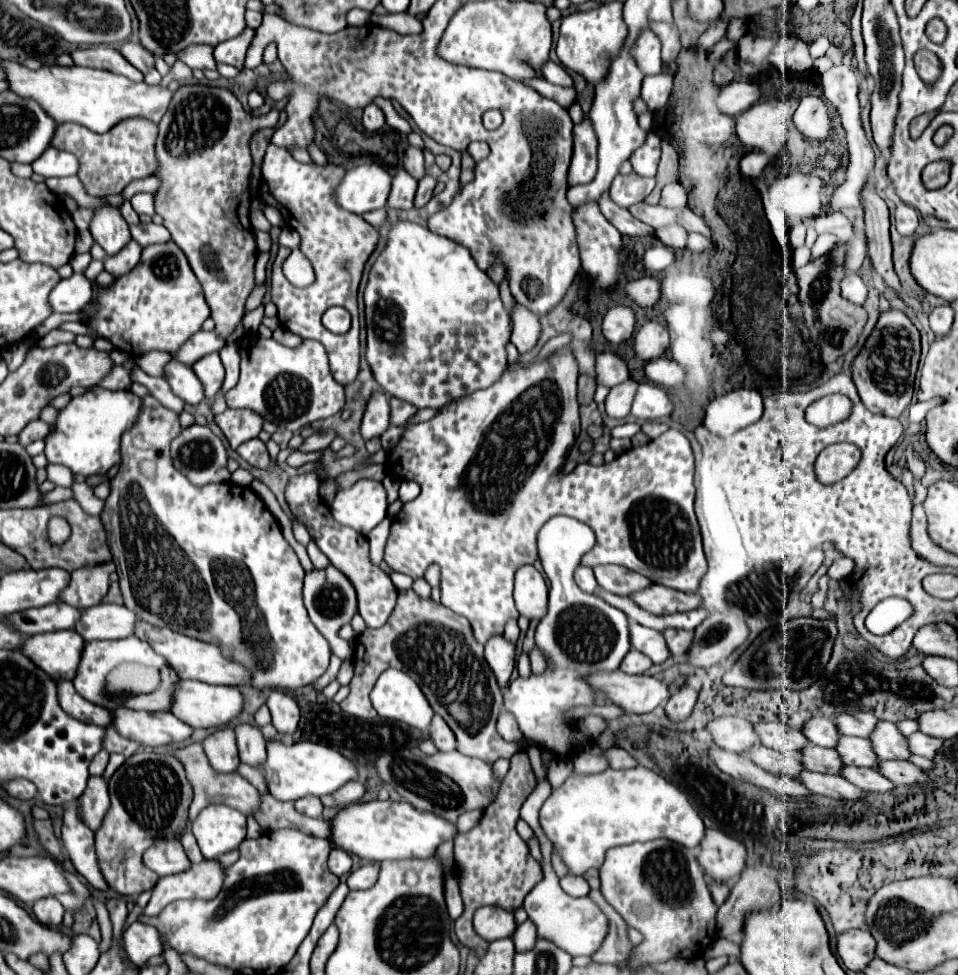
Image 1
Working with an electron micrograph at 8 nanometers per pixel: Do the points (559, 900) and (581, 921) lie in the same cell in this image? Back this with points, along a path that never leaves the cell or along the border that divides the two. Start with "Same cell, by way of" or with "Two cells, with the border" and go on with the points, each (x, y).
Same cell, by way of (561, 917)

